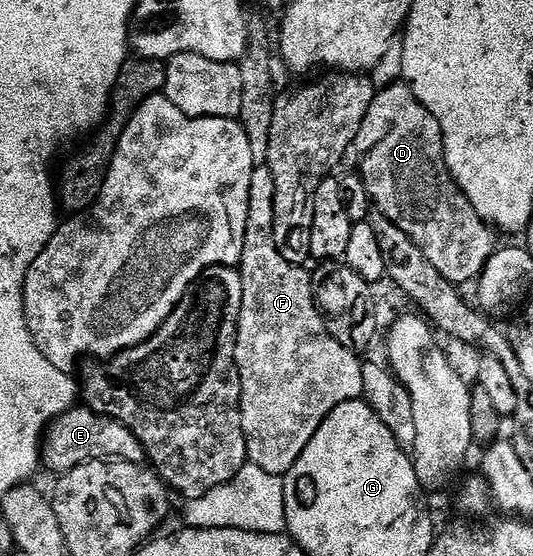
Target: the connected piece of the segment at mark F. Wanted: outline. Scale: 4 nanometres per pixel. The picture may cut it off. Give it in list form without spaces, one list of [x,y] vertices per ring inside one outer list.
[[[269,165],[255,166],[252,188],[248,188],[248,228],[244,236],[244,252],[240,269],[244,284],[244,300],[238,321],[236,368],[242,385],[242,427],[246,437],[246,457],[269,474],[284,476],[300,460],[304,448],[316,436],[320,424],[340,404],[356,402],[363,397],[363,359],[328,332],[326,319],[318,308],[316,282],[309,269],[288,264],[274,239],[276,216],[276,180]]]

